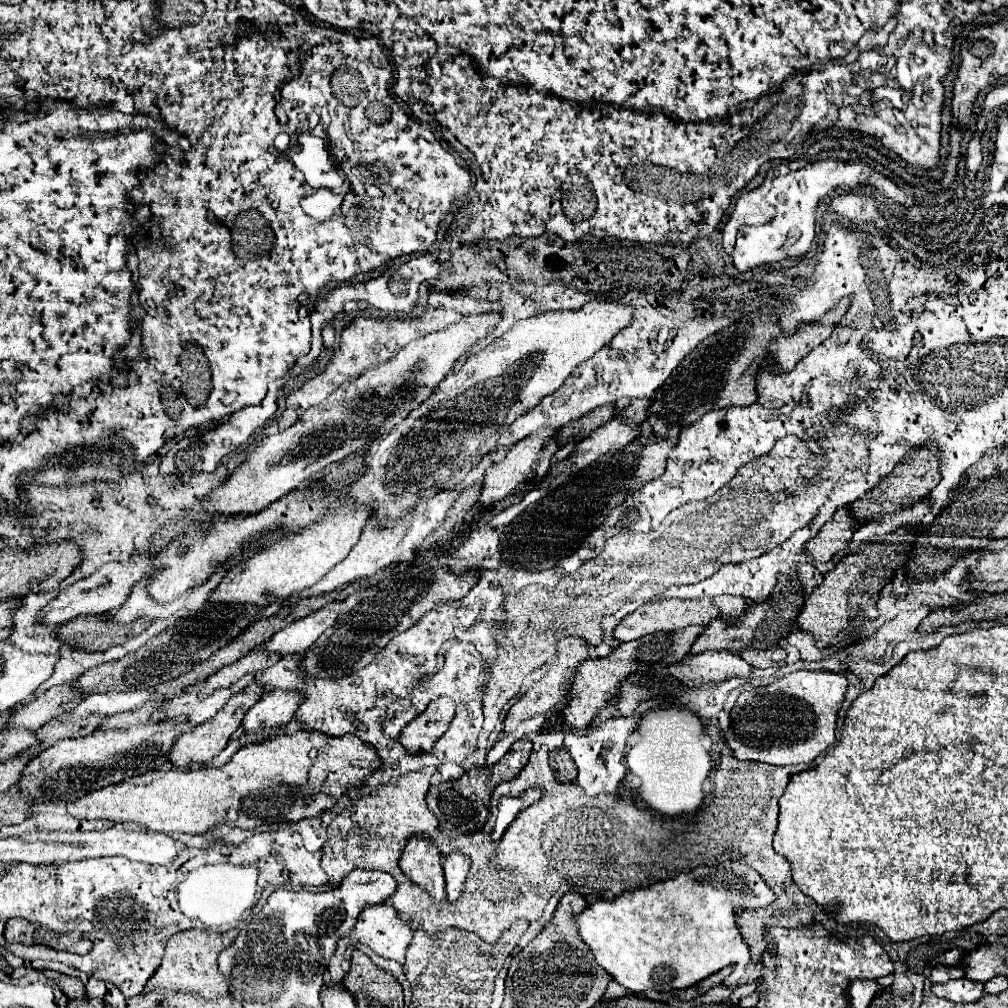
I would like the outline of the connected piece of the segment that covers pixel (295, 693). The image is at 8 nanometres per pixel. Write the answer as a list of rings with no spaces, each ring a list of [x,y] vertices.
[[[269,690],[243,718],[245,732],[285,726],[303,700],[305,694],[299,690]]]

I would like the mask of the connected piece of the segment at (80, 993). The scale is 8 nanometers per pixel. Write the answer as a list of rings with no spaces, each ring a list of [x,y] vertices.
[[[55,974],[53,982],[61,988],[61,992],[67,998],[83,998],[85,996],[85,986],[79,978],[75,976],[65,976],[65,974]]]

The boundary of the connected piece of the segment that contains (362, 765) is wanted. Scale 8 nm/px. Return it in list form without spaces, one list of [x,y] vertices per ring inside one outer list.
[[[293,732],[293,734],[279,734],[279,736],[269,736],[267,740],[263,742],[257,742],[257,744],[247,744],[243,746],[241,750],[237,750],[233,754],[233,758],[219,766],[219,768],[197,768],[197,770],[157,770],[157,772],[147,772],[143,776],[133,776],[131,780],[123,780],[123,784],[115,784],[115,786],[109,786],[109,788],[101,788],[101,790],[95,790],[75,802],[69,802],[67,804],[67,812],[79,820],[87,818],[87,820],[111,820],[111,822],[139,822],[143,826],[147,826],[149,830],[155,830],[155,832],[185,832],[185,834],[205,834],[211,826],[215,824],[227,824],[231,828],[243,828],[243,830],[253,830],[261,824],[271,824],[271,822],[297,822],[297,820],[303,820],[303,818],[309,818],[309,816],[317,816],[321,814],[323,810],[329,810],[343,794],[345,790],[349,788],[355,788],[355,786],[361,786],[361,780],[365,776],[369,776],[371,772],[375,772],[379,768],[379,756],[375,754],[375,748],[371,748],[369,744],[361,742],[359,738],[355,736],[343,736],[343,738],[329,738],[329,736],[323,736],[319,732]]]

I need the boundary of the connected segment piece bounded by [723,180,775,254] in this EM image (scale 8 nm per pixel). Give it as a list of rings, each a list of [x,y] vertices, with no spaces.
[[[767,180],[751,190],[751,192],[743,192],[735,206],[733,212],[729,214],[729,220],[723,226],[723,248],[727,254],[733,252],[735,248],[735,234],[741,226],[749,224],[749,226],[759,226],[759,224],[767,224],[773,220],[775,216],[775,208],[767,204]]]

